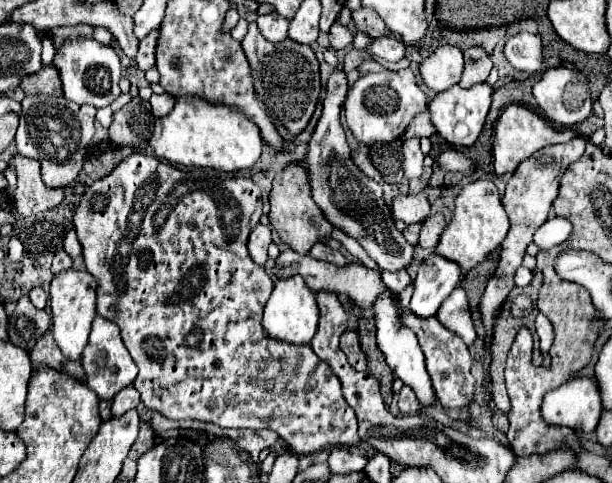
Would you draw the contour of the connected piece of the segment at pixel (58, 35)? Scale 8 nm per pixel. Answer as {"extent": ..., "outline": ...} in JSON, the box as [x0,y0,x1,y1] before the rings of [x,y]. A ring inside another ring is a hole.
{"extent":[43,25,93,51],"outline":[[[65,25],[65,27],[57,27],[57,29],[49,29],[43,35],[53,39],[55,51],[61,49],[61,45],[73,37],[93,37],[93,27],[91,25]]]}

